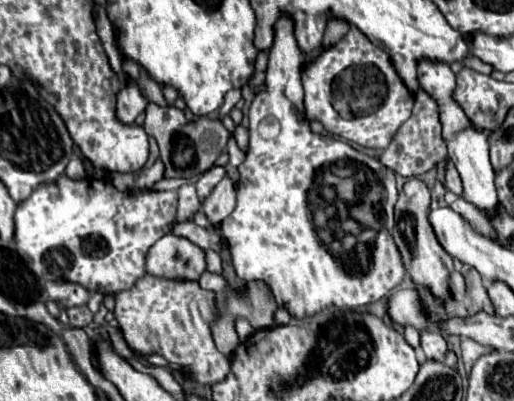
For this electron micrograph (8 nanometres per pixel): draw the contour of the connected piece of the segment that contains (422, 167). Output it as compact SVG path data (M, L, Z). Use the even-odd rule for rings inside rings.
M420 89L416 93L416 103L414 103L414 109L412 109L412 117L398 129L396 137L384 149L384 153L378 157L378 161L382 165L386 165L388 169L400 173L402 177L418 177L418 175L434 169L436 163L446 161L448 151L446 151L446 143L442 141L440 133L442 133L442 127L440 127L440 119L438 119L438 105L428 93L424 93Z

